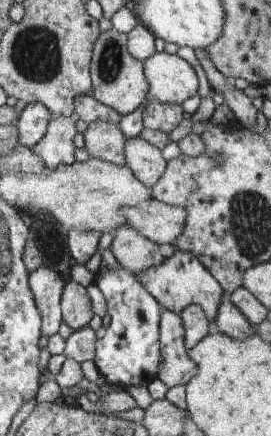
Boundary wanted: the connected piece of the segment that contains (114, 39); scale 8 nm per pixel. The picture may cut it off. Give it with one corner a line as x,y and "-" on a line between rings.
114,27
103,31
95,41
90,75
93,96
100,103
118,111
122,116
138,109
146,101
148,91
150,91
150,85
144,73
144,62
132,57
128,50
128,33
119,32

